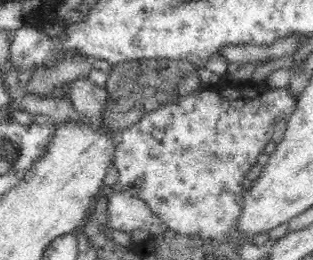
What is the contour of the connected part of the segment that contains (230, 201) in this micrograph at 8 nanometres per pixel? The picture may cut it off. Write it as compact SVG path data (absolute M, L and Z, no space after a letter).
M288 86L266 87L260 97L256 87L246 87L242 99L234 99L234 95L226 97L224 93L226 89L200 89L152 110L138 123L119 132L120 142L116 147L114 162L122 190L144 200L168 229L199 239L222 239L236 231L245 195L244 177L256 165L258 157L265 153L264 147L271 141L276 123L280 119L287 122L297 105L296 96Z

